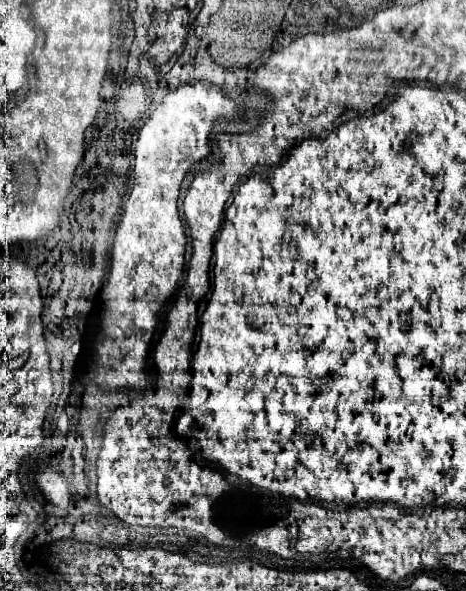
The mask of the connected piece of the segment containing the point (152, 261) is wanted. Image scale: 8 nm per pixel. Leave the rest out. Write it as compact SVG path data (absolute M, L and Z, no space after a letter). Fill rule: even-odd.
M198 80L194 84L184 84L172 94L164 96L160 110L152 116L150 130L146 126L140 130L140 138L150 136L150 144L138 144L138 160L134 164L134 184L130 196L124 204L124 214L116 230L112 258L110 258L110 272L106 286L102 286L100 302L102 302L102 316L100 316L100 334L96 342L96 382L106 386L108 390L116 390L122 386L144 388L148 386L148 356L152 344L152 332L156 326L156 316L162 310L164 302L174 292L178 280L182 278L184 270L184 252L186 252L186 234L178 216L178 194L180 184L186 172L202 158L208 156L208 136L212 124L220 118L232 118L238 114L238 108L232 100L228 100L218 86Z

